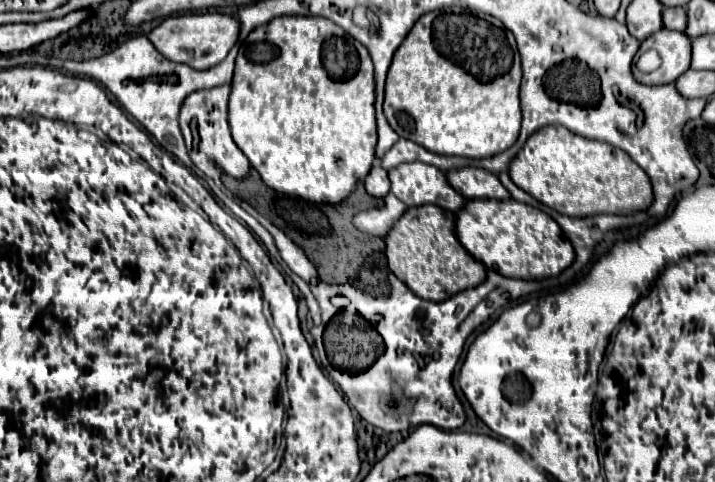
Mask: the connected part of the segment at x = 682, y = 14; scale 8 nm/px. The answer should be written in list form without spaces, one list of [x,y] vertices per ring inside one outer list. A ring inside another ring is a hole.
[[[665,8],[663,10],[663,26],[669,30],[683,32],[687,28],[687,12],[685,8]]]

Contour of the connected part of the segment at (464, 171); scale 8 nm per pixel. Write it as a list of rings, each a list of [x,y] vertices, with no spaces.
[[[465,166],[461,170],[449,170],[447,180],[467,200],[471,198],[499,198],[499,200],[509,198],[509,192],[505,190],[505,186],[489,170]]]

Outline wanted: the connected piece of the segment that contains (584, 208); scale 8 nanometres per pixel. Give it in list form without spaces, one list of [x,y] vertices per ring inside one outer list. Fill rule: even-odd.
[[[559,124],[543,126],[529,136],[519,154],[509,162],[509,176],[541,204],[577,218],[595,212],[631,214],[645,210],[653,202],[649,176],[627,152],[599,140],[577,136]]]

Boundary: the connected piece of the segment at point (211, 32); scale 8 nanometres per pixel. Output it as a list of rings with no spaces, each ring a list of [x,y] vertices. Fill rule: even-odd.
[[[187,14],[187,16],[173,16],[163,20],[157,28],[153,28],[147,38],[149,42],[169,60],[187,64],[197,70],[207,70],[219,64],[233,44],[237,42],[237,18],[227,14]]]

